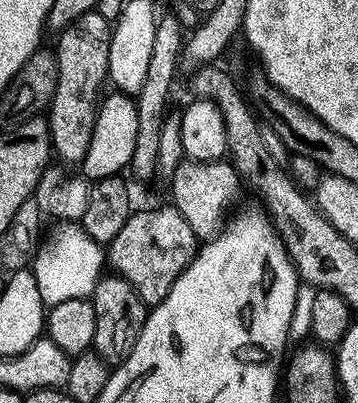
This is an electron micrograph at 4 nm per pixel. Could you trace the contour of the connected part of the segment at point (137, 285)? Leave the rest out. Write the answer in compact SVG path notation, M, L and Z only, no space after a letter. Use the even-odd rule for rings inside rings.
M173 204L166 205L156 210L136 209L125 220L121 232L105 246L106 265L141 295L148 308L154 308L169 296L177 276L195 259L197 249L195 233L185 216Z

